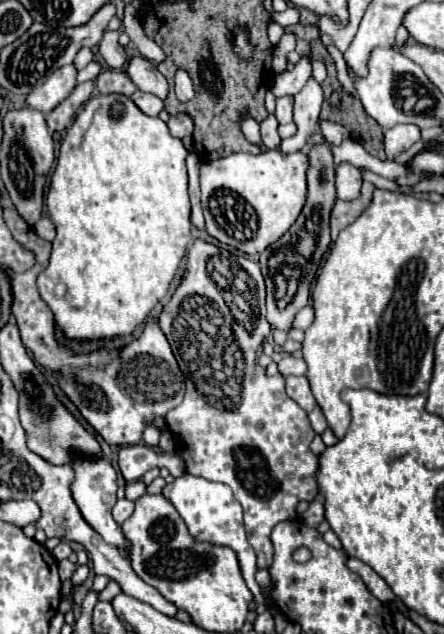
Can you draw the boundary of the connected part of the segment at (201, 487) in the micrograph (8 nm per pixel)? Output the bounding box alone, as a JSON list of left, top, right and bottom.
[162,473,274,613]

